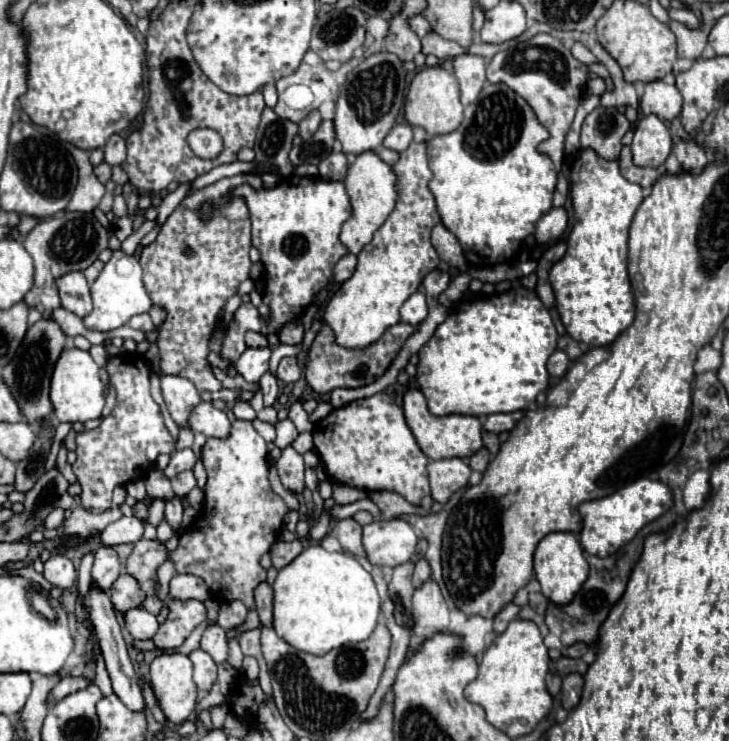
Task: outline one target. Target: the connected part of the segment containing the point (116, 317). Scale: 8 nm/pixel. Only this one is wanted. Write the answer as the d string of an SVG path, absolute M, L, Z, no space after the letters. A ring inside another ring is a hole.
M116 250L112 254L112 258L106 262L96 282L90 286L90 292L94 300L94 310L86 318L82 318L88 330L98 330L98 332L116 330L124 326L132 316L148 312L152 306L150 296L142 284L142 268L138 260L134 256L126 256L122 250Z

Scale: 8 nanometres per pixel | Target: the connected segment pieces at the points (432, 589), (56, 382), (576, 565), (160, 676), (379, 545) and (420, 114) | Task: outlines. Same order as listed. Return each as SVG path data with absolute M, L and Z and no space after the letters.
M430 576L420 590L414 592L412 598L412 612L414 612L414 634L410 640L410 652L422 644L422 640L434 636L436 632L448 630L450 610L442 596L440 586Z
M66 348L52 372L50 380L50 400L54 406L54 414L58 422L90 422L98 420L104 408L104 396L102 396L102 382L98 374L98 364L92 360L92 356L78 348Z
M552 532L544 536L534 552L534 572L542 594L554 604L566 604L566 600L572 600L588 576L588 562L574 532Z
M172 654L172 656L158 656L150 666L150 682L154 688L154 694L160 702L160 708L164 710L166 718L174 724L182 724L190 718L190 714L196 708L196 684L192 682L192 664L188 656Z
M400 518L374 520L364 526L366 556L376 566L398 566L416 552L418 536L414 528Z
M432 66L432 68L422 68L410 82L410 90L406 94L406 104L404 104L404 116L408 124L412 126L422 126L430 136L436 134L448 134L456 130L462 122L464 106L460 102L460 90L458 90L458 80L452 72Z

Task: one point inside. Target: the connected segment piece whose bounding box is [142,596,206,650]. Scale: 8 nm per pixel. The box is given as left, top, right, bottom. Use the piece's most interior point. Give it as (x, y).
(183, 617)

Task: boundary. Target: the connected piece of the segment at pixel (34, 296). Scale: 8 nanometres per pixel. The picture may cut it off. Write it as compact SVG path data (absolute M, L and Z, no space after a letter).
M66 212L62 218L42 220L24 240L24 248L34 258L34 286L26 294L24 302L28 308L42 312L46 320L52 320L52 312L62 306L56 280L70 272L86 270L102 250L108 248L108 230L86 212Z

